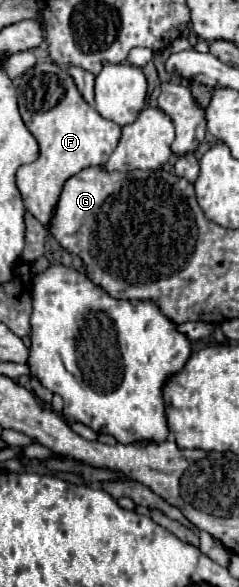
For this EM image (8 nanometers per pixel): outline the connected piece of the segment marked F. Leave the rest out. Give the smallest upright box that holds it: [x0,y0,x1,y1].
[16,62,120,226]

